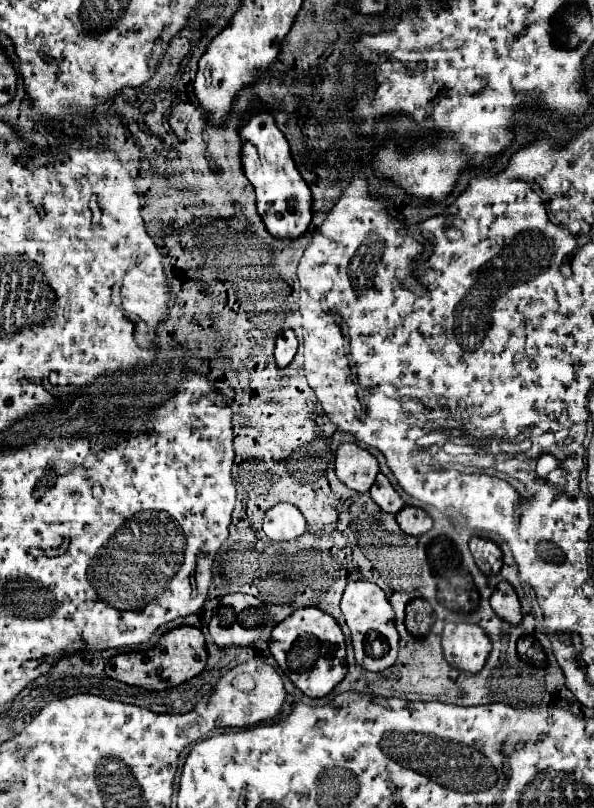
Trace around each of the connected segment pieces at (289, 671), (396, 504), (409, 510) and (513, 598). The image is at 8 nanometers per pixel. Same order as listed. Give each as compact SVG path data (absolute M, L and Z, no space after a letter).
M301 608L277 624L269 638L269 650L279 668L309 698L327 696L347 674L343 632L337 620L319 608Z
M381 472L377 474L377 480L371 486L369 494L371 494L373 502L377 506L381 506L381 510L385 510L389 514L397 514L405 506L403 500L401 500L401 496L395 492L395 488L391 486L391 482L387 480L387 476L383 476Z
M405 506L397 514L397 524L405 534L411 536L421 536L433 528L433 520L421 508L413 508L413 506Z
M501 582L493 596L491 596L491 608L495 610L495 614L503 620L509 622L513 626L521 624L521 608L519 608L519 600L517 594L513 590L513 586L509 582Z

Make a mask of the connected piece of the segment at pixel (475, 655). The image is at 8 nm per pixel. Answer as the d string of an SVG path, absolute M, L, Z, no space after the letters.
M447 624L443 630L445 660L465 672L479 672L491 652L487 634L473 624Z

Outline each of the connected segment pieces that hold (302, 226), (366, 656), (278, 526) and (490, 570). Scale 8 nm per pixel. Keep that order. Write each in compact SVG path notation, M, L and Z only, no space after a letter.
M255 108L253 116L247 116L247 124L241 128L243 136L243 170L247 172L249 182L257 192L257 212L273 238L277 240L295 240L307 232L313 218L313 198L307 182L295 168L295 162L289 154L289 144L285 136L273 122L273 116Z
M349 582L341 598L341 612L351 630L357 664L361 664L369 672L381 672L393 666L399 650L399 634L395 630L393 608L387 602L385 592L371 582Z
M277 504L265 512L263 532L273 542L295 540L305 532L305 518L293 504Z
M471 538L469 542L469 548L471 548L471 554L473 554L473 560L477 564L477 568L489 578L489 576L495 576L499 570L501 570L501 550L495 542L491 540L485 540L485 538Z

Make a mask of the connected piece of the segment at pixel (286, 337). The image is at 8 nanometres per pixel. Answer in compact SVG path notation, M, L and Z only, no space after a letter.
M285 330L279 338L277 338L277 346L275 346L275 360L279 368L285 368L293 362L293 356L297 352L297 338L293 334L293 330Z

